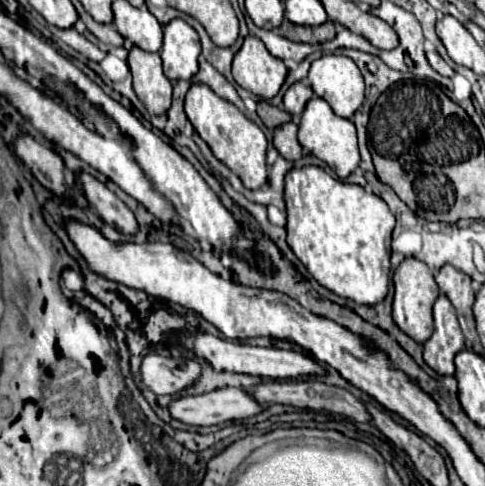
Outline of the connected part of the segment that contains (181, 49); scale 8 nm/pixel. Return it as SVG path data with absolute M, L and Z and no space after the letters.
M172 19L168 25L164 25L164 45L160 55L164 75L170 81L190 79L198 71L198 33L184 19Z

